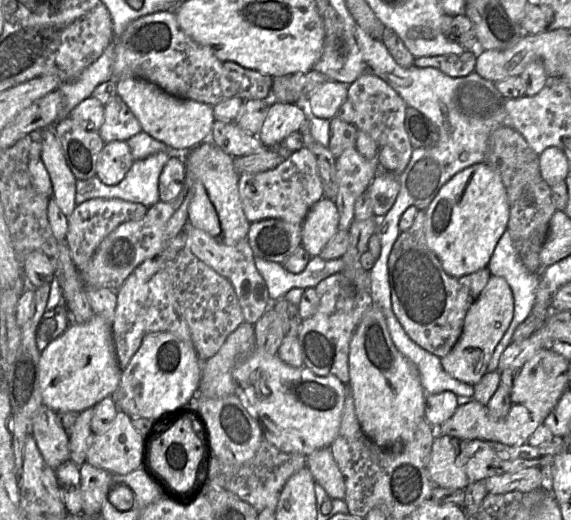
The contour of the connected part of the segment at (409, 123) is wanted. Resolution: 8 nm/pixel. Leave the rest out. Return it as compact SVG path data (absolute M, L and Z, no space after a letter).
M408 106L405 114L405 128L414 148L429 148L437 144L439 130L423 113Z

